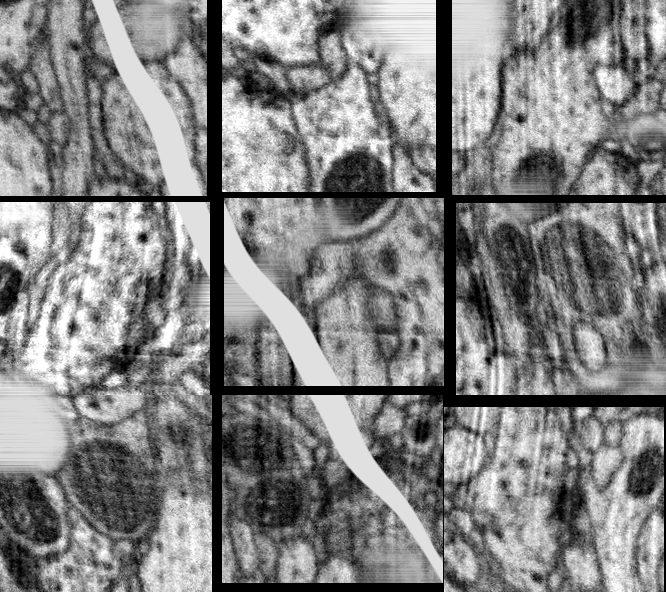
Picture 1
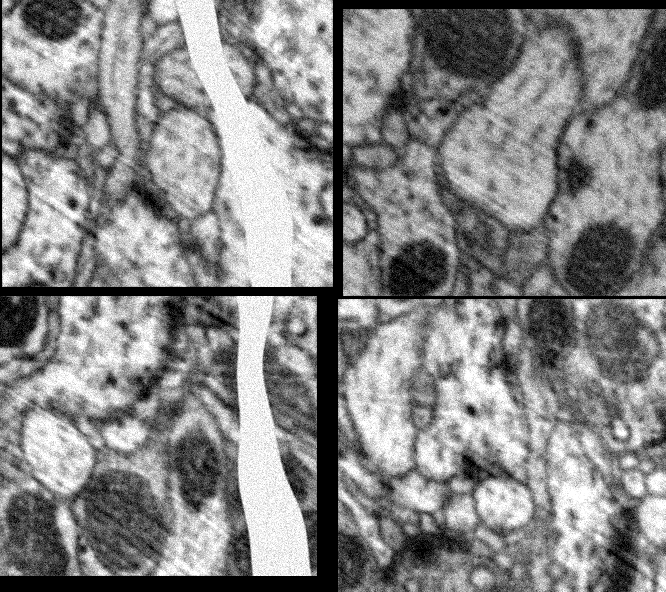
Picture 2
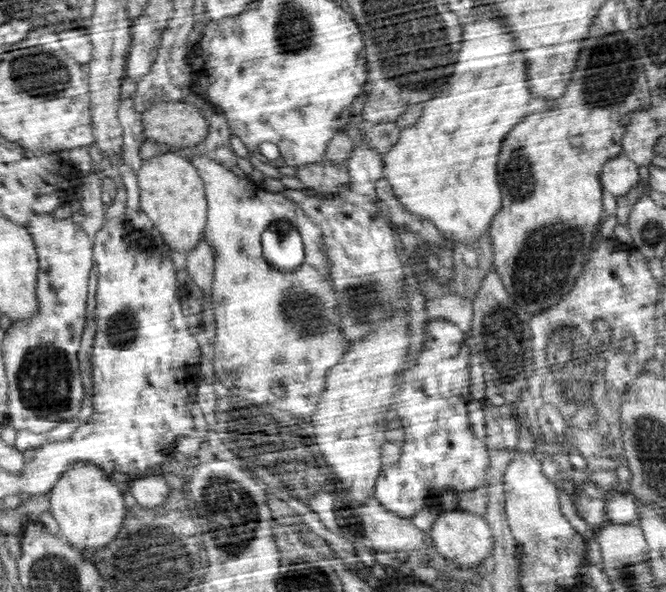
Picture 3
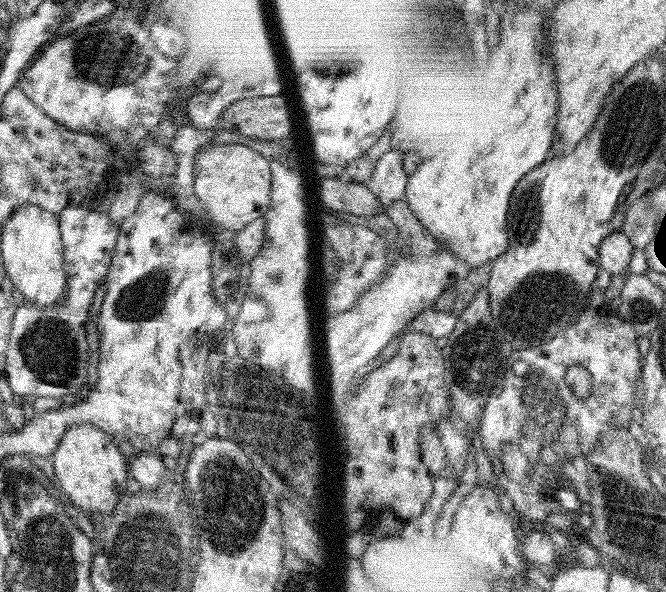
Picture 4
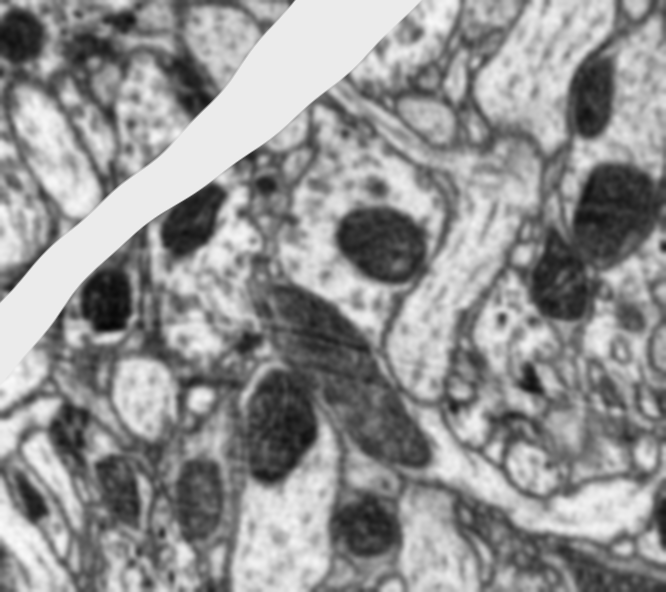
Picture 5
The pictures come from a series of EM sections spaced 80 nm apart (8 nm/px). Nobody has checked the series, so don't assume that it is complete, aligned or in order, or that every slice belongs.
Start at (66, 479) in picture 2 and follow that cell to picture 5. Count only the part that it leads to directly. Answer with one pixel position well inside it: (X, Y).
(146, 402)

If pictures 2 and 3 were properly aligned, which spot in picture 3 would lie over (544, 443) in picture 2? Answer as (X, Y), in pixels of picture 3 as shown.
(503, 476)

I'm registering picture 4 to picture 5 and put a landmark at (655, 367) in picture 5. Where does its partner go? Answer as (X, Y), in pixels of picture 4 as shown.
(557, 451)

